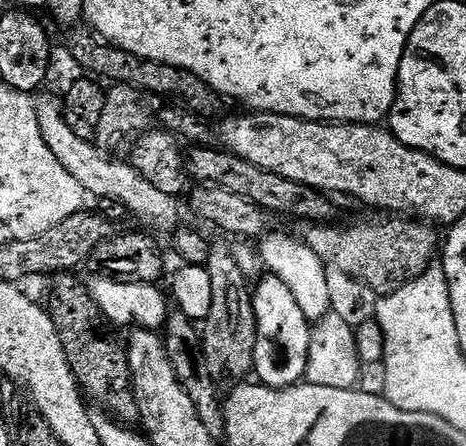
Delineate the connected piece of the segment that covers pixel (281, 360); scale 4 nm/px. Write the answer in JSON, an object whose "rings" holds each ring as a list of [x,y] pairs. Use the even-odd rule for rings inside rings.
{"rings":[[[263,275],[258,281],[259,286],[256,284],[253,289],[257,319],[257,347],[253,347],[254,376],[259,376],[256,377],[258,384],[274,389],[298,385],[307,376],[312,322],[305,319],[296,297],[285,283],[281,283],[281,279]]]}

